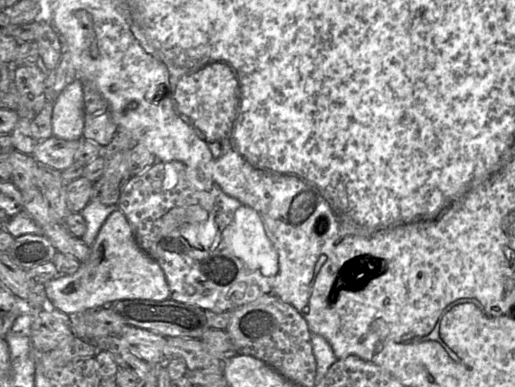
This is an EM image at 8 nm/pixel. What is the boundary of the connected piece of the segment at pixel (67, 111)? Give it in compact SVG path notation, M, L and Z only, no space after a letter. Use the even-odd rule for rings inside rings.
M77 78L53 102L53 135L68 141L81 140L84 124L83 84L82 80Z

